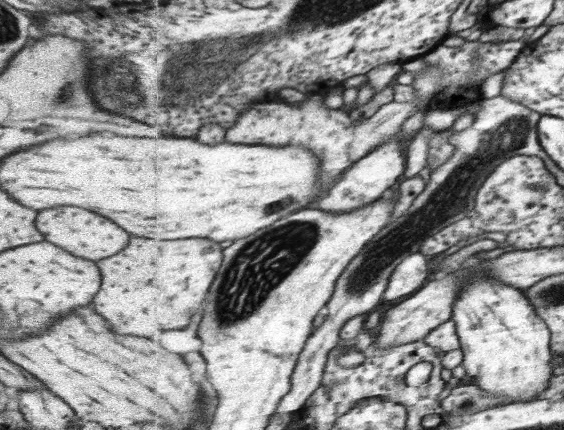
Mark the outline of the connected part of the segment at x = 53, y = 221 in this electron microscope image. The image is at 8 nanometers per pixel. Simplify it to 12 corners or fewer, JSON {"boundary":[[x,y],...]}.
{"boundary":[[40,210],[44,240],[86,260],[122,250],[128,234],[90,210]]}

